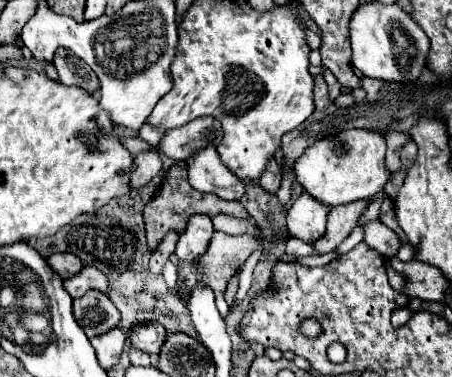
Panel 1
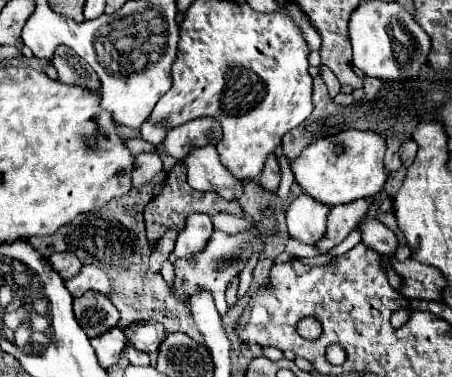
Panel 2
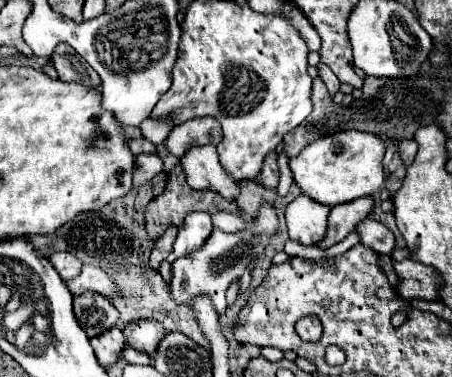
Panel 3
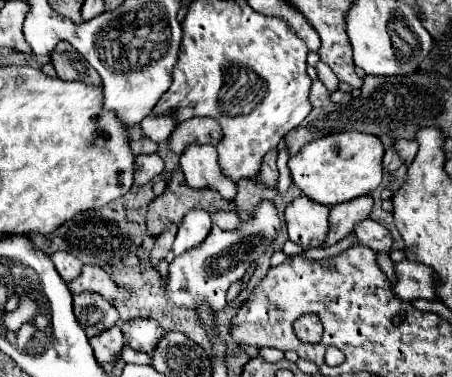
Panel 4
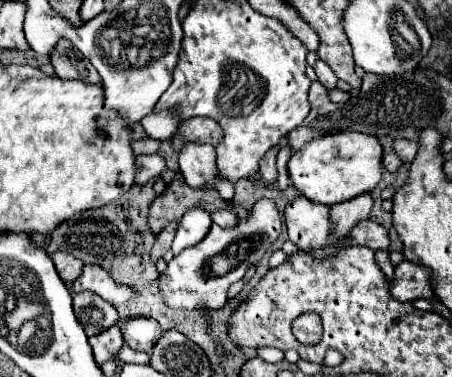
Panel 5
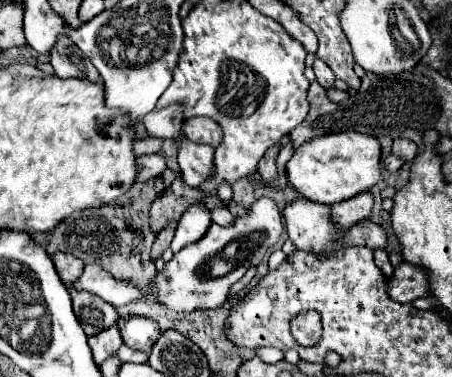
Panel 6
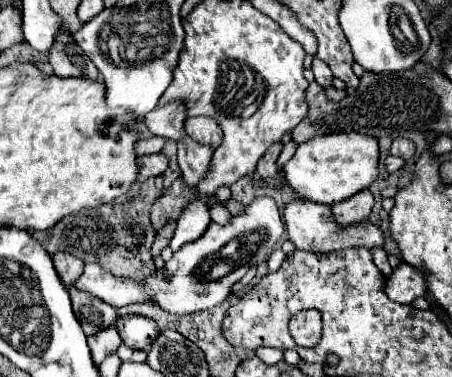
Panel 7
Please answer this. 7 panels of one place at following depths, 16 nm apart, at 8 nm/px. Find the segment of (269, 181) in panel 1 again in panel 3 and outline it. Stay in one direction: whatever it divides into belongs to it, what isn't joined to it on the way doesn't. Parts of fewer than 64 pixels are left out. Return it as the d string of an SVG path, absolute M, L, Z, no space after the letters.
M270 152L270 154L264 158L264 166L262 166L262 172L260 172L260 182L262 182L266 188L276 188L276 184L278 184L276 152Z

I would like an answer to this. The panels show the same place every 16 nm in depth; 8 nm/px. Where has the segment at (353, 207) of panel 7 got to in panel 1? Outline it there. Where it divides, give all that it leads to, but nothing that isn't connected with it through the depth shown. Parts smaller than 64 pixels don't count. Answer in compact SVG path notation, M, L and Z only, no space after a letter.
M356 200L356 204L334 206L328 216L328 230L326 234L314 244L318 254L332 252L360 222L362 214L366 212L370 200Z

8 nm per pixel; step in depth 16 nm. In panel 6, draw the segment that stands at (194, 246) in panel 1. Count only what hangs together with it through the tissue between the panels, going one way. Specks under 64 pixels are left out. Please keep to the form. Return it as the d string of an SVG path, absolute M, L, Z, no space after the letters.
M196 202L188 206L188 210L178 220L178 228L176 228L170 248L178 252L186 244L200 240L200 234L206 234L208 226L210 226L210 212L204 208L204 204Z

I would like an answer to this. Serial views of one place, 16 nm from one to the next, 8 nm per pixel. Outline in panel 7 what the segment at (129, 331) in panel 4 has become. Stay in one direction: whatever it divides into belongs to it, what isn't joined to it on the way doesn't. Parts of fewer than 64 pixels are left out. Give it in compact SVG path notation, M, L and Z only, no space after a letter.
M140 314L118 316L116 328L118 328L118 334L126 346L136 348L136 350L144 350L144 352L148 352L148 344L160 332L154 320L140 316Z

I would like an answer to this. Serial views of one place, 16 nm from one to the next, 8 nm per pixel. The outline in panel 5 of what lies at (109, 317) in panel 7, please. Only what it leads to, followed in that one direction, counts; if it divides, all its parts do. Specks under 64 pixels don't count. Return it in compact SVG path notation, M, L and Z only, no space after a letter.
M72 290L72 300L74 300L74 314L82 324L86 336L96 336L120 320L116 308L92 292Z

